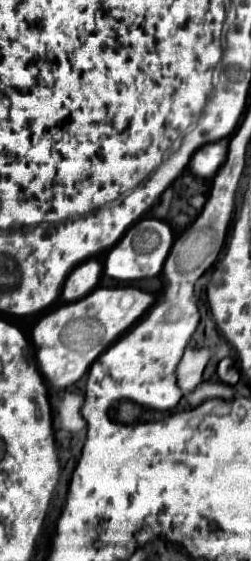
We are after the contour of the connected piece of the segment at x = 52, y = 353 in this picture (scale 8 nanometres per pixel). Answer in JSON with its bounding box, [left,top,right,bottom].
[32,287,154,391]

